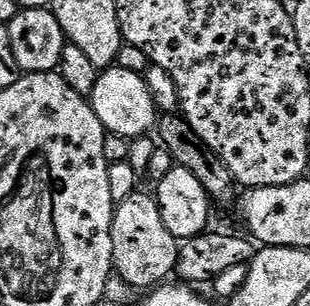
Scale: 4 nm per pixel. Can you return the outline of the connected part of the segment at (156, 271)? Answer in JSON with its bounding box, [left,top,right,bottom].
[113,193,180,289]

